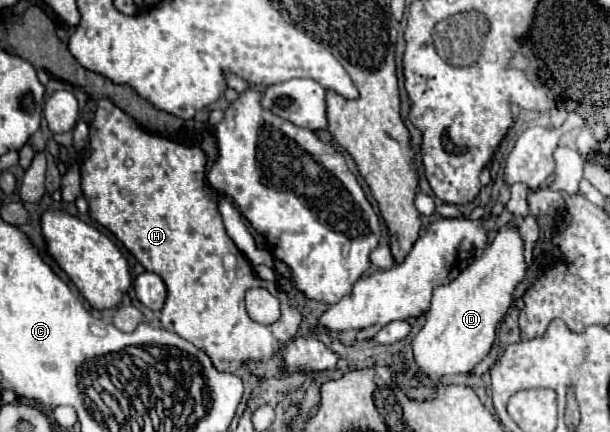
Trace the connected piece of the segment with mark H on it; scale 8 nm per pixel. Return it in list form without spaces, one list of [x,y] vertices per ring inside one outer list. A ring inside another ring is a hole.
[[[102,101],[96,111],[94,131],[90,135],[92,155],[82,163],[82,193],[90,205],[92,219],[106,227],[116,239],[136,257],[146,271],[162,277],[168,297],[160,313],[160,323],[168,331],[190,341],[202,349],[218,371],[226,371],[232,361],[264,361],[296,337],[302,321],[300,313],[290,305],[290,297],[278,287],[276,281],[262,281],[254,275],[248,259],[242,255],[234,241],[226,235],[222,217],[216,203],[204,193],[204,163],[206,155],[198,147],[184,147],[170,139],[144,133],[124,111],[110,101]],[[234,255],[236,265],[226,267],[224,257]],[[252,287],[264,287],[280,301],[280,319],[272,325],[252,321],[244,307],[244,295]]]

